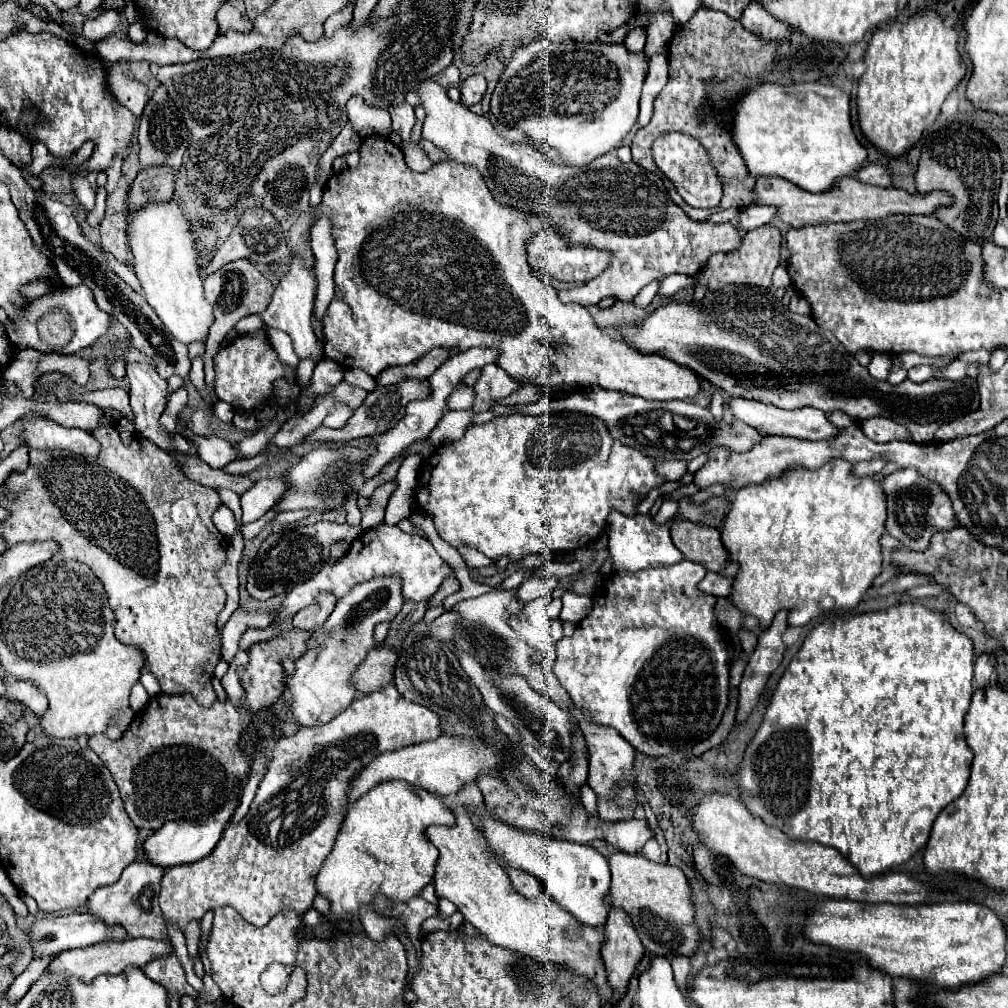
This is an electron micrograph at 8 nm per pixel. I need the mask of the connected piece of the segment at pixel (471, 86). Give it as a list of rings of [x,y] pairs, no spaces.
[[[473,74],[473,76],[467,76],[465,80],[461,80],[459,84],[459,92],[461,92],[461,102],[465,106],[473,106],[473,104],[479,104],[483,94],[487,90],[487,84],[485,84],[485,78],[481,74]]]

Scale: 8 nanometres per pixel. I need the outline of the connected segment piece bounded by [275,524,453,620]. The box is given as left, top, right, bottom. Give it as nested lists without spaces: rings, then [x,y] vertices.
[[[379,524],[379,526],[363,532],[361,536],[357,536],[357,540],[351,542],[349,552],[339,562],[325,564],[311,580],[307,580],[303,584],[297,584],[287,594],[281,608],[277,610],[275,620],[295,616],[301,608],[313,604],[317,594],[321,594],[321,592],[331,592],[337,598],[343,598],[359,582],[371,580],[375,576],[393,576],[393,574],[399,574],[403,578],[403,596],[405,596],[405,600],[421,602],[421,600],[429,600],[439,590],[441,582],[447,576],[453,576],[453,570],[435,552],[433,544],[427,538],[421,538],[417,534],[405,534],[397,526]]]

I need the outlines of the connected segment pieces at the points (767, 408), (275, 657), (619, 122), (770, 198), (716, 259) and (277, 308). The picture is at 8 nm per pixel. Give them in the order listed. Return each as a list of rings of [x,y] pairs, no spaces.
[[[729,398],[727,404],[729,404],[729,408],[731,408],[731,412],[737,420],[743,420],[749,426],[753,426],[753,428],[757,428],[759,432],[765,432],[765,434],[793,436],[793,438],[801,438],[801,440],[829,440],[831,436],[839,434],[839,428],[835,424],[831,424],[829,418],[815,408],[781,410],[781,408],[775,408],[771,404],[761,404],[761,402],[747,400],[747,398]]]
[[[291,628],[289,632],[267,640],[267,642],[257,642],[251,644],[249,652],[249,664],[239,668],[239,678],[245,690],[245,704],[249,708],[249,712],[253,712],[253,716],[257,712],[265,712],[265,708],[273,706],[277,700],[283,698],[285,692],[285,682],[283,682],[283,660],[291,658],[291,660],[299,660],[299,656],[303,656],[303,652],[307,652],[307,640],[311,640],[311,632],[307,630],[299,630],[299,628]]]
[[[539,38],[533,40],[533,44],[525,44],[521,48],[515,48],[511,54],[511,60],[507,62],[503,76],[493,92],[493,114],[505,124],[505,126],[513,126],[513,128],[521,128],[523,132],[529,134],[529,138],[533,140],[533,144],[553,144],[561,154],[563,154],[563,162],[571,164],[571,166],[583,166],[589,164],[591,160],[615,150],[621,140],[625,138],[625,134],[635,126],[637,116],[639,116],[639,96],[641,96],[641,86],[643,80],[647,76],[649,70],[649,58],[645,56],[645,52],[629,52],[625,42],[623,44],[555,44],[547,38]]]
[[[763,176],[757,180],[757,186],[753,190],[753,200],[757,204],[767,204],[777,208],[777,216],[787,222],[793,228],[799,228],[803,224],[823,224],[823,222],[853,222],[853,220],[873,220],[873,218],[887,218],[889,214],[921,214],[921,216],[933,216],[937,208],[951,206],[953,196],[947,192],[931,192],[927,196],[923,194],[909,194],[901,188],[879,188],[871,184],[863,184],[857,178],[843,178],[841,186],[829,192],[811,194],[783,178],[775,176]]]
[[[767,224],[767,226],[755,228],[753,232],[747,232],[743,236],[743,246],[739,250],[719,252],[711,256],[703,276],[697,280],[697,286],[705,284],[707,290],[719,290],[723,284],[749,284],[749,286],[759,286],[769,290],[773,270],[779,264],[779,248],[781,248],[781,234],[775,226]]]
[[[295,256],[287,274],[279,280],[279,284],[275,288],[275,294],[273,294],[273,300],[271,300],[269,308],[261,314],[261,318],[265,320],[267,326],[279,328],[279,330],[283,330],[291,336],[293,348],[295,348],[299,360],[311,358],[311,360],[319,362],[321,356],[323,356],[323,348],[319,348],[319,342],[317,342],[317,338],[313,334],[313,328],[311,328],[311,312],[313,312],[315,294],[317,294],[315,274],[309,270],[309,266],[305,266],[305,262],[299,256]]]

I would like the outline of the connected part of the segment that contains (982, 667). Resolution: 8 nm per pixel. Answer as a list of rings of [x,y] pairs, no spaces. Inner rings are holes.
[[[979,654],[977,660],[975,660],[975,688],[981,690],[981,688],[987,688],[987,684],[993,682],[995,678],[995,654]]]

